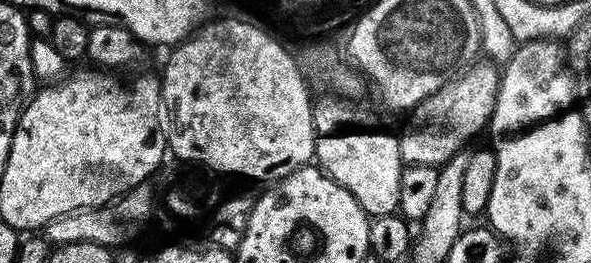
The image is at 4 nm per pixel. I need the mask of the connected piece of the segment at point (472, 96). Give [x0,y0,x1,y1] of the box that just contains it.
[399,61,499,167]

